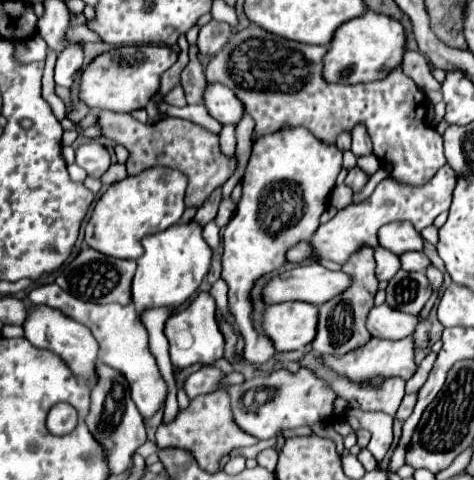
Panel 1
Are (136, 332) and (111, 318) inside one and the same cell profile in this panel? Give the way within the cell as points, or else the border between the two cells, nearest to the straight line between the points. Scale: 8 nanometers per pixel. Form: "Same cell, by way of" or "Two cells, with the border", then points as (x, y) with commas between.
Same cell, by way of (123, 327)

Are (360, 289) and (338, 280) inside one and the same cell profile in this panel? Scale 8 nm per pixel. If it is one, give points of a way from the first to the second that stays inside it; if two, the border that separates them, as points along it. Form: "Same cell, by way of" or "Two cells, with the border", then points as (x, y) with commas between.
Two cells, with the border (319, 306), (334, 300), (334, 297), (339, 297), (352, 285), (352, 276), (341, 270)

